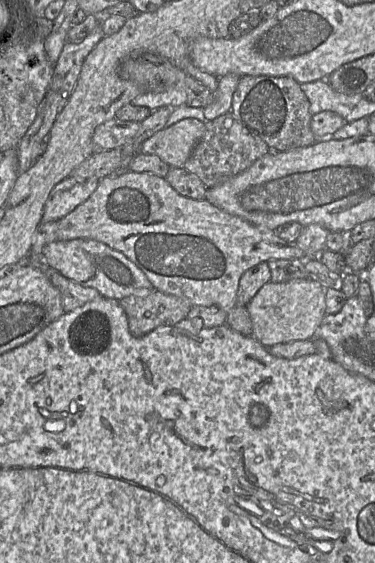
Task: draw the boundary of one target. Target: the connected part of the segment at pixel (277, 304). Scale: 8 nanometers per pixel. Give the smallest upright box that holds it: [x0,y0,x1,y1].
[246,278,326,348]

